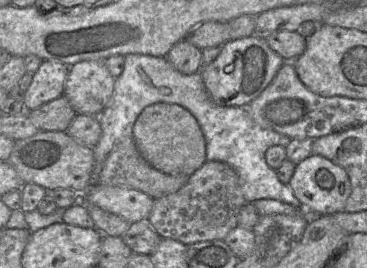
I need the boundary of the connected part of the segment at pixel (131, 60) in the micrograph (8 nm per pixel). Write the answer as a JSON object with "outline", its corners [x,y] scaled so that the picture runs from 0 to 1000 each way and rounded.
{"outline":[[[392,201],[341,205],[338,261],[316,287],[305,362],[267,433],[278,504],[253,549],[256,616],[243,694],[270,687],[272,646],[313,534],[362,511],[362,474],[387,410],[433,381],[485,388],[523,422],[559,511],[561,597],[616,608],[640,634],[670,757],[741,743],[812,776],[815,791],[837,787],[787,694],[760,675],[752,634],[722,601],[725,560],[749,541],[779,549],[793,526],[785,507],[703,470],[670,399],[586,384],[559,328],[545,269],[507,280],[480,261],[452,213]]]}

